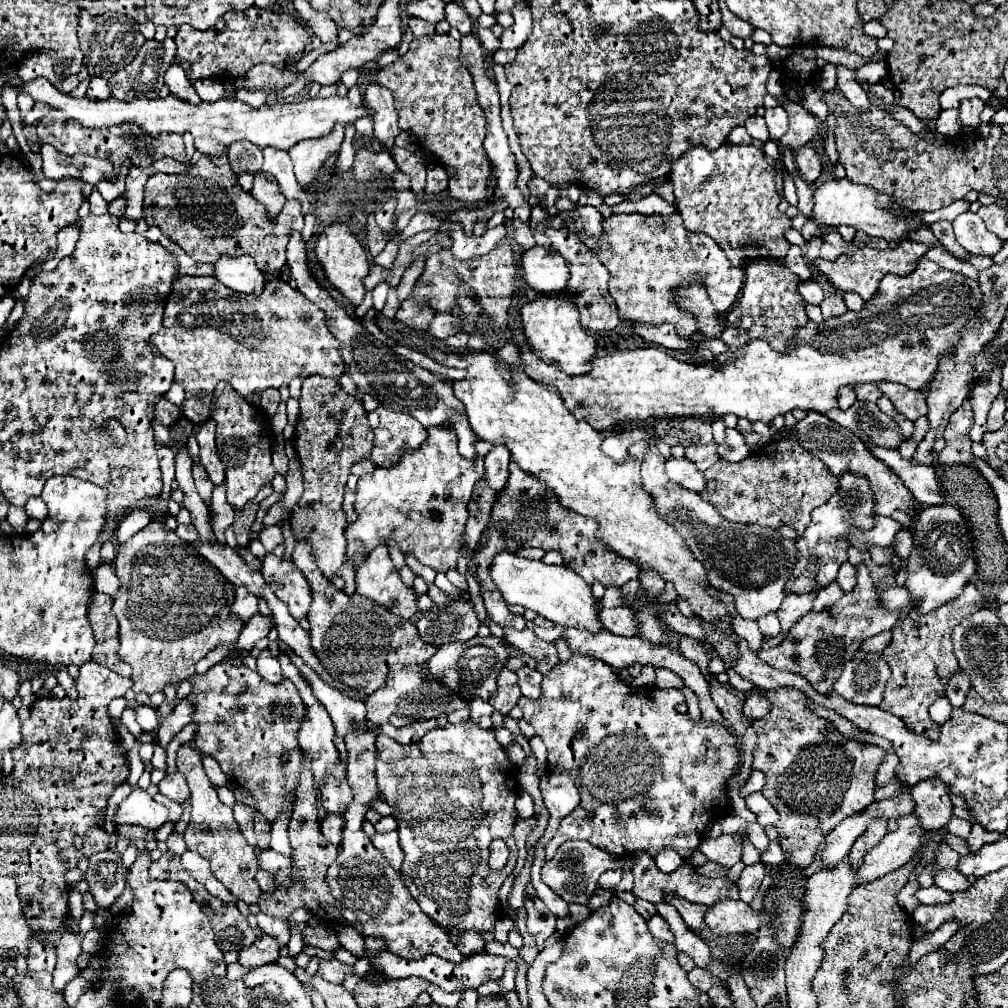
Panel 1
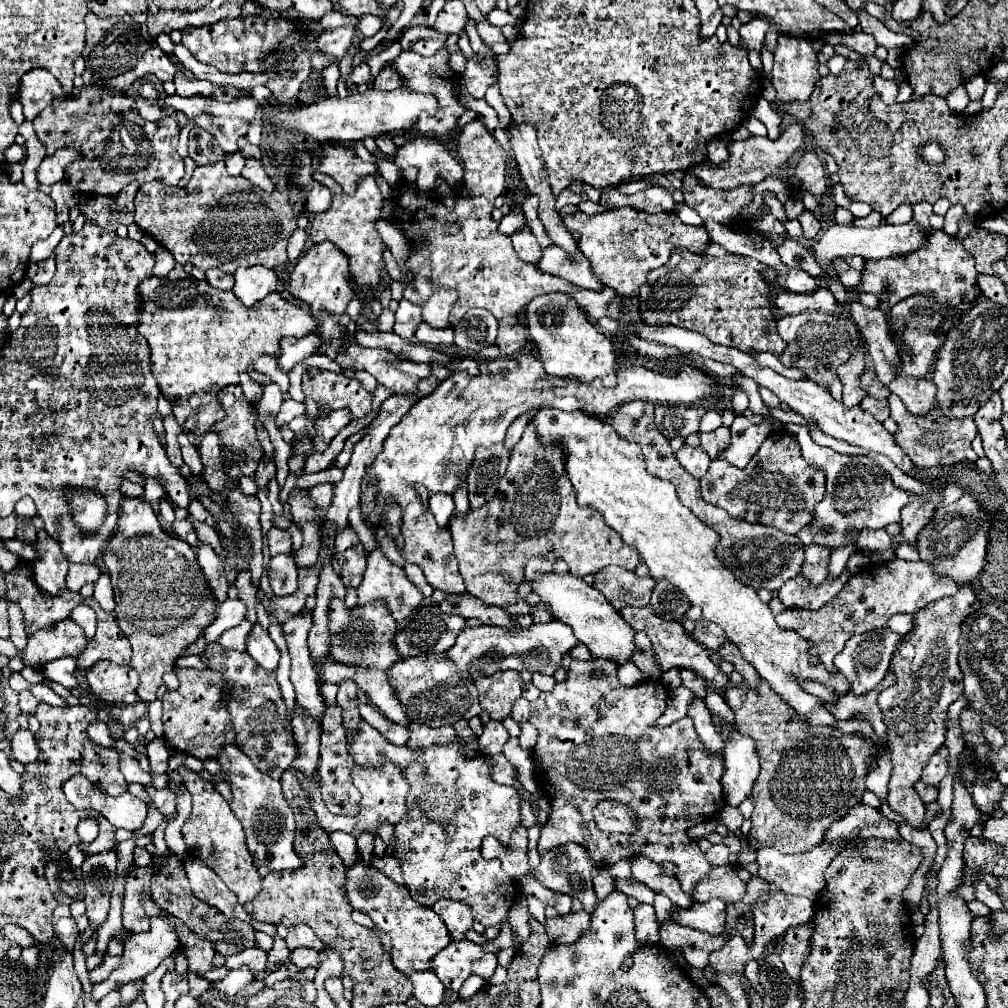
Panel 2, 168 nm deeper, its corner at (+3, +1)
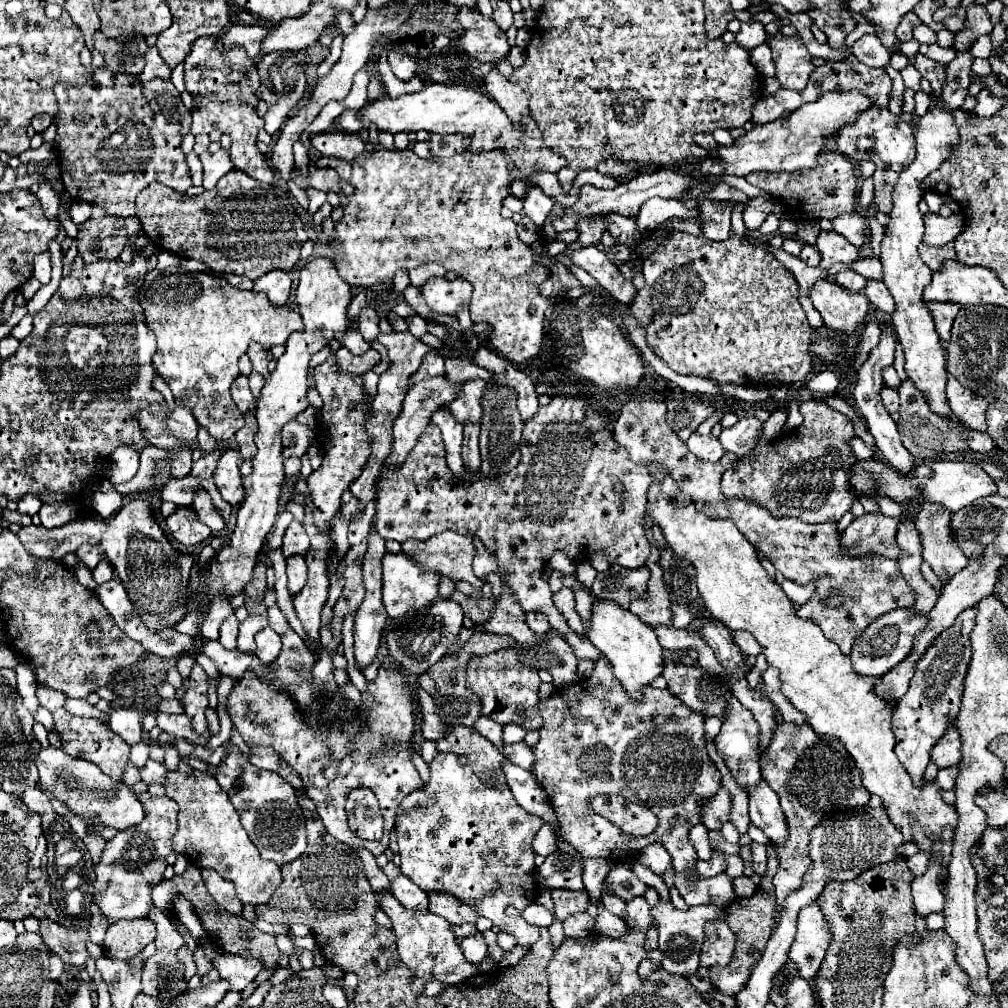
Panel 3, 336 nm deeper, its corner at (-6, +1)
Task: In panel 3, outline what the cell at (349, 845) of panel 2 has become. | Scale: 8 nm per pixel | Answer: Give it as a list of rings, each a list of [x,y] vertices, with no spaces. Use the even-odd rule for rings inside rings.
[[[358,849],[358,855],[360,855],[362,863],[364,863],[364,873],[366,873],[366,877],[368,877],[370,885],[372,885],[374,893],[384,893],[384,891],[388,891],[388,877],[386,877],[384,871],[376,865],[374,855],[372,855],[370,851],[366,851],[366,849]]]

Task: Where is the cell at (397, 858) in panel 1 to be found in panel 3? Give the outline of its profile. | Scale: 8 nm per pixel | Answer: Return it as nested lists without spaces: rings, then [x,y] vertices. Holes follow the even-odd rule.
[[[388,861],[382,871],[388,875],[390,883],[392,883],[392,895],[408,909],[426,909],[426,901],[428,901],[428,895],[424,891],[420,891],[402,871],[400,867],[396,867],[392,861]]]

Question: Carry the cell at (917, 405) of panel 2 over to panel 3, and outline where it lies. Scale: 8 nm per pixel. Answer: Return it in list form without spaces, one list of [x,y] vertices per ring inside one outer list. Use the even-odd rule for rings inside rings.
[[[948,375],[946,395],[952,413],[962,423],[966,423],[970,429],[986,431],[986,409],[992,399],[980,399],[978,395],[972,395],[972,391],[968,391],[954,375]]]

